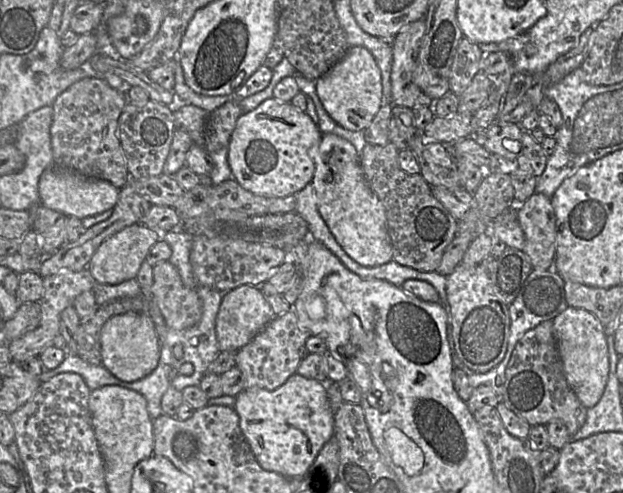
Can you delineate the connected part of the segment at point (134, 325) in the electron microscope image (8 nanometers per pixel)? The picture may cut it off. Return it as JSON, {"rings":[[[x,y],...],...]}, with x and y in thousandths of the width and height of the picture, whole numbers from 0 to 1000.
{"rings":[[[205,633],[175,645],[162,667],[162,738],[185,765],[213,775],[239,761],[254,740],[257,696],[236,635]]]}

